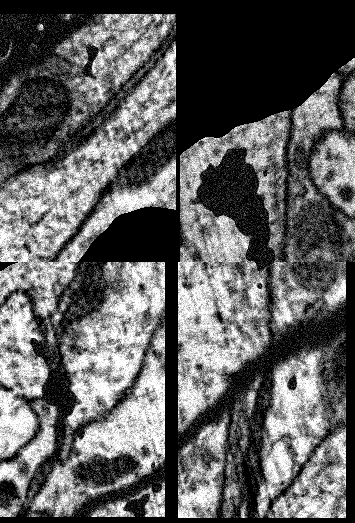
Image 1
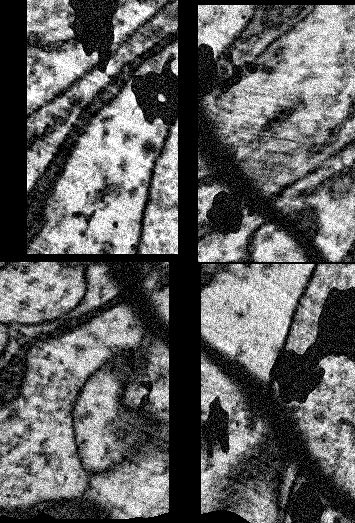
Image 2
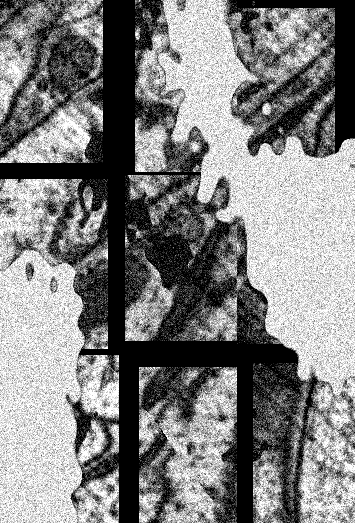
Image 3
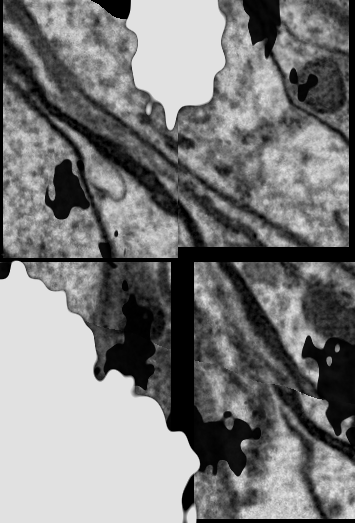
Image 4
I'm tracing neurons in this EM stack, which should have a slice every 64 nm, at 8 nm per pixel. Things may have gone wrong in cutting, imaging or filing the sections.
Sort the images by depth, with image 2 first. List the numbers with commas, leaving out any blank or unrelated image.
2, 3, 4, 1

